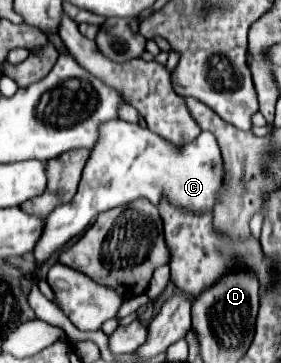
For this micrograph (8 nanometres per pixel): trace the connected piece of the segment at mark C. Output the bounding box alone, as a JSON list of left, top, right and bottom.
[34,119,224,263]

